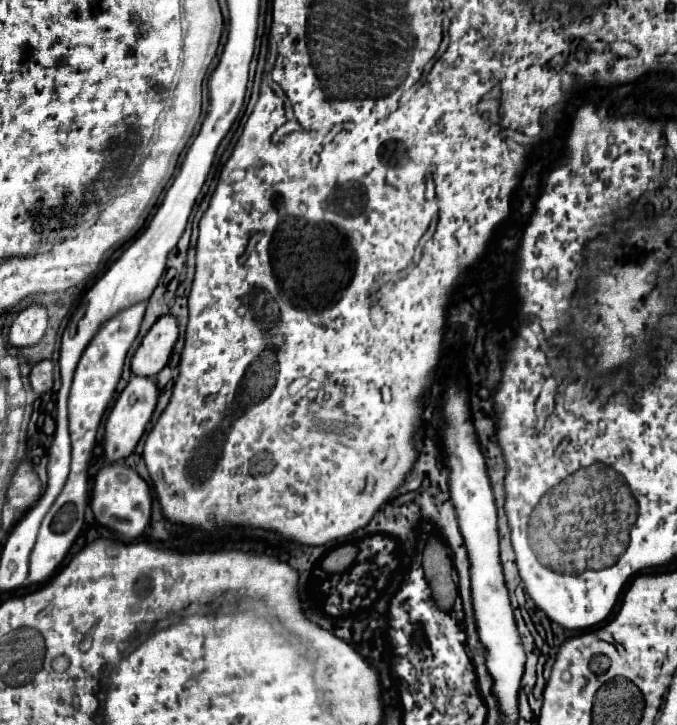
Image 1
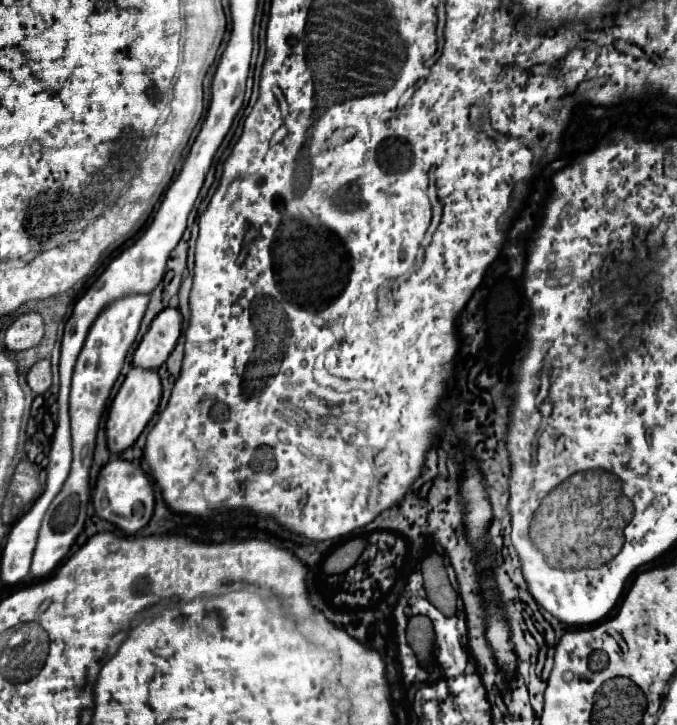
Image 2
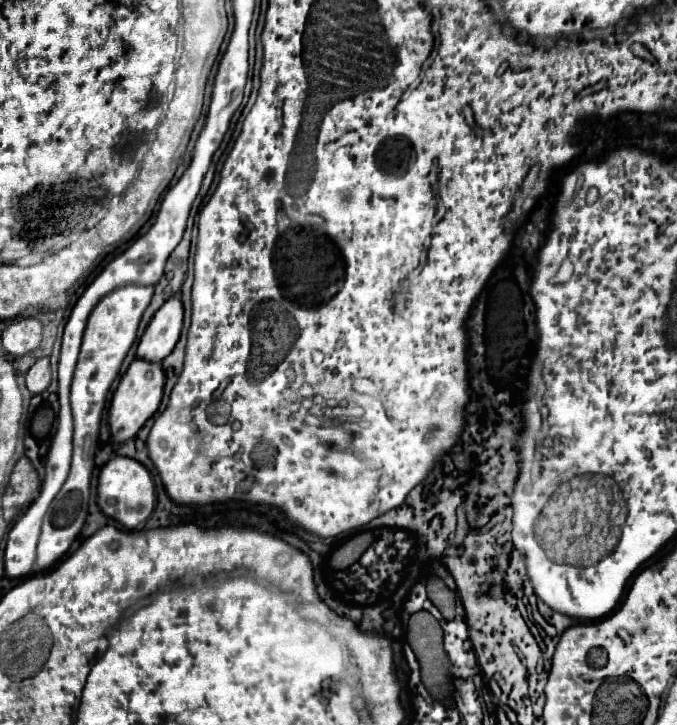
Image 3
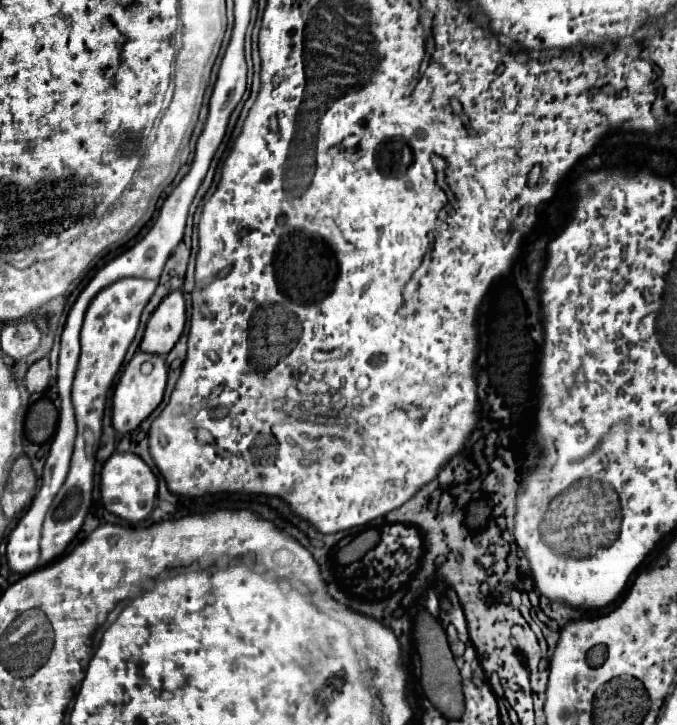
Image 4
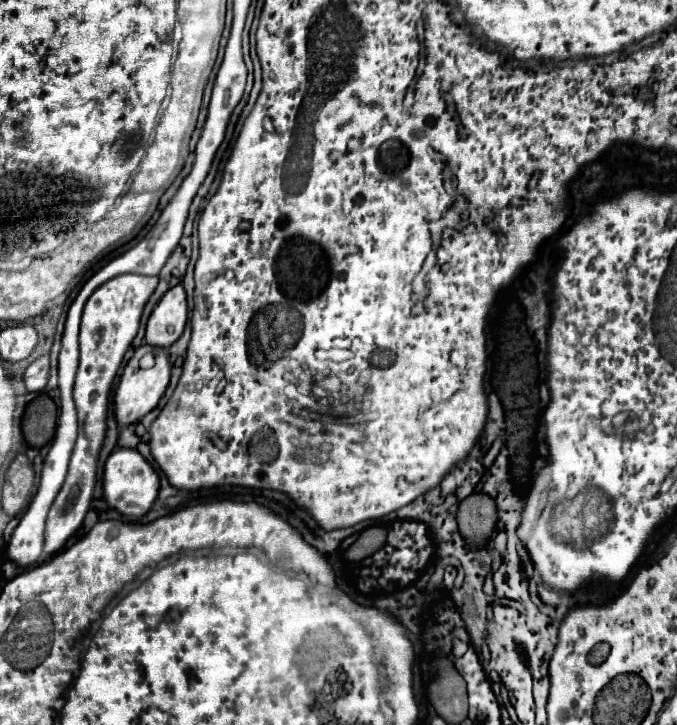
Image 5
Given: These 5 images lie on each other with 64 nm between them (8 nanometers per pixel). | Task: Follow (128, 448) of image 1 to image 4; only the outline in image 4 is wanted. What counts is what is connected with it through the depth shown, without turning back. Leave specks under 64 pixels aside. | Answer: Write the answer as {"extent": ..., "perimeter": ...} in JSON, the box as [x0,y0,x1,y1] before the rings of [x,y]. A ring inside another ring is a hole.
{"extent":[112,350,168,434],"perimeter":[[[138,350],[134,354],[134,358],[126,364],[126,368],[114,388],[114,396],[112,396],[112,424],[118,434],[126,434],[126,432],[138,428],[140,422],[152,414],[152,410],[162,402],[166,380],[168,380],[168,364],[162,354],[148,354],[142,350]],[[146,360],[150,360],[154,364],[150,374],[140,372],[140,364]]]}

